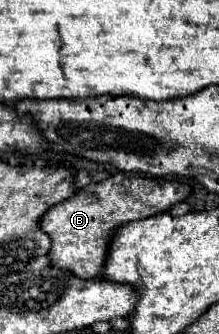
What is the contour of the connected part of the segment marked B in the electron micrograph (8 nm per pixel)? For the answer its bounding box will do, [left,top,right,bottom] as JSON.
[42,172,192,278]

